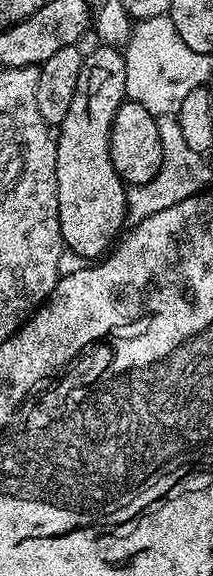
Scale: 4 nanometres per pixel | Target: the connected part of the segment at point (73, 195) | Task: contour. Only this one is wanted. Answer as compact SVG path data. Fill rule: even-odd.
M103 44L97 47L84 54L78 88L74 88L74 100L70 100L70 112L66 112L66 120L62 120L55 135L62 240L71 253L86 260L99 259L113 249L125 229L124 217L127 219L130 214L126 183L110 160L112 121L126 100L126 64L119 49Z

